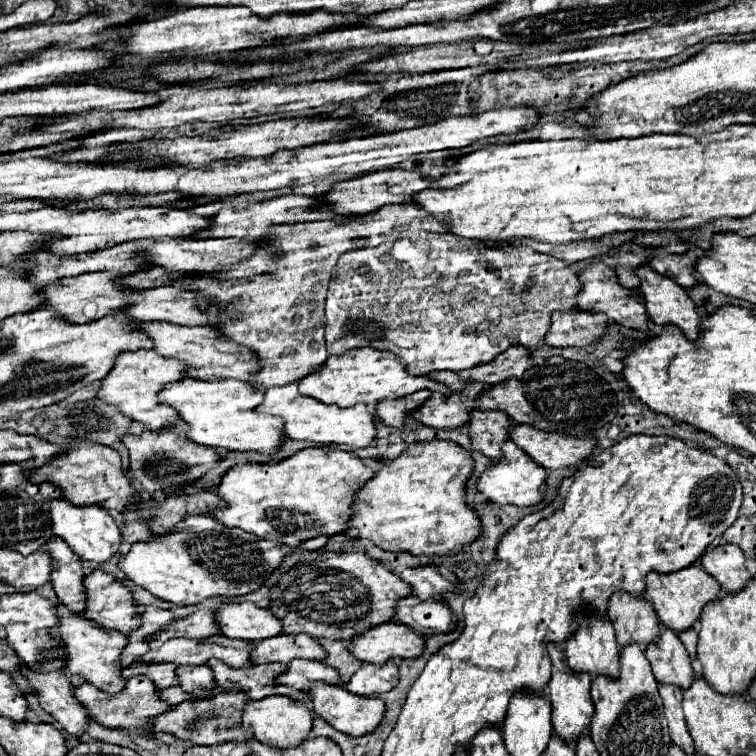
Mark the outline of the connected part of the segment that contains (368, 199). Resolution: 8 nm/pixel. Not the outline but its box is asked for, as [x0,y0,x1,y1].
[319,169,427,215]

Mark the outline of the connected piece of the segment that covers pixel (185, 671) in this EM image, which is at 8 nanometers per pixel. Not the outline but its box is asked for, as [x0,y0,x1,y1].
[177,665,215,697]

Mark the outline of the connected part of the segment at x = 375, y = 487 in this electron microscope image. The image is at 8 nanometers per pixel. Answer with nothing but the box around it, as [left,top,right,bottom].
[349,441,479,555]

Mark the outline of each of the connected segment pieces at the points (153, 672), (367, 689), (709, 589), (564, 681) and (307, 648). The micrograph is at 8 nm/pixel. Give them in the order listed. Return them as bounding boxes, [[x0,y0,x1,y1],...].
[[147,663,177,689],[345,661,399,695],[643,565,721,631],[547,643,593,743],[251,635,325,663]]

